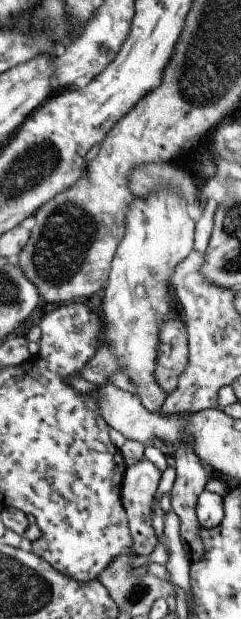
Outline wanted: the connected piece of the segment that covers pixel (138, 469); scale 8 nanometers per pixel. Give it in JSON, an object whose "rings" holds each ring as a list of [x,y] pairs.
{"rings":[[[143,458],[127,470],[125,484],[122,485],[123,502],[129,515],[129,525],[133,533],[133,551],[138,556],[154,553],[160,539],[152,527],[152,503],[158,493],[162,472],[154,463]]]}

